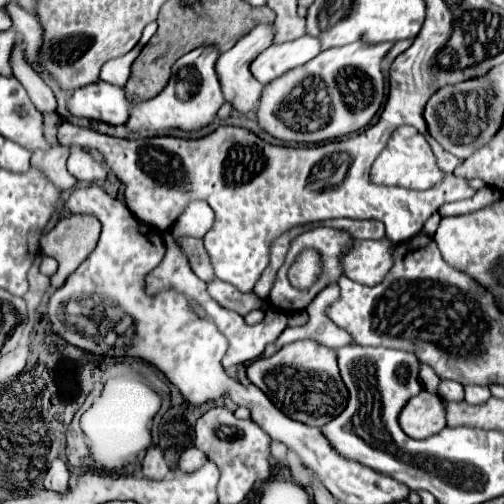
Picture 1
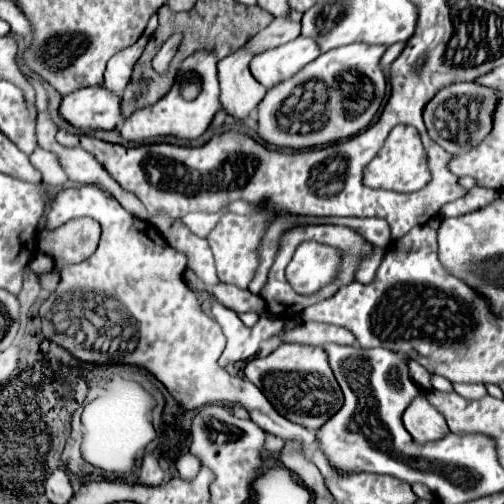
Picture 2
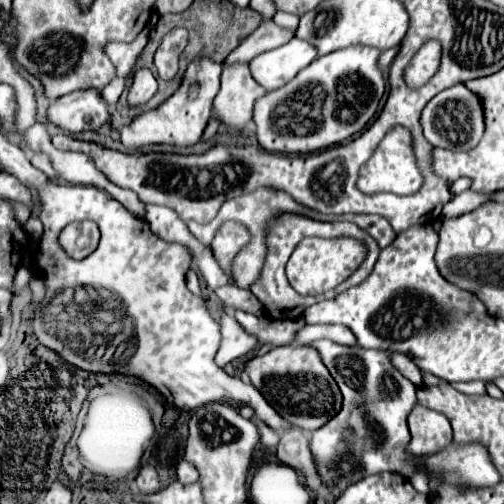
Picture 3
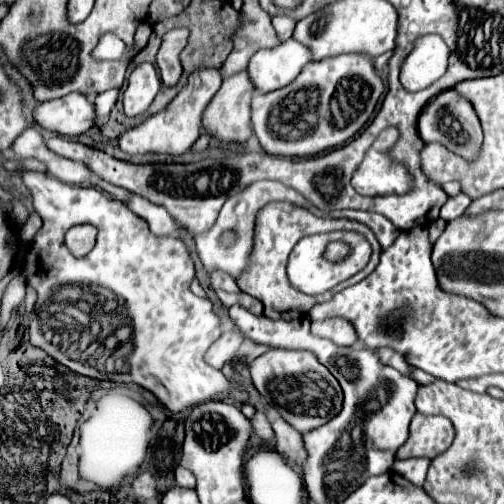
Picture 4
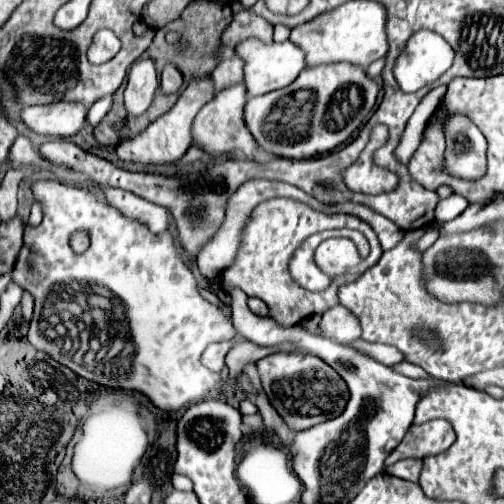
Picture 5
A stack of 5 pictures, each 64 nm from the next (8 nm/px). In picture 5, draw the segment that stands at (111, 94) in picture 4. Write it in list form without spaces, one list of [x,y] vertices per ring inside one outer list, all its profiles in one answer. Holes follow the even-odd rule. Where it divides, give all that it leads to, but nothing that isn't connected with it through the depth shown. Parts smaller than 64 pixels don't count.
[[[106,96],[106,98],[102,98],[100,102],[92,104],[92,106],[88,108],[88,114],[86,114],[86,124],[88,124],[88,126],[96,126],[96,124],[106,116],[106,112],[110,110],[110,106],[112,106],[112,96]]]

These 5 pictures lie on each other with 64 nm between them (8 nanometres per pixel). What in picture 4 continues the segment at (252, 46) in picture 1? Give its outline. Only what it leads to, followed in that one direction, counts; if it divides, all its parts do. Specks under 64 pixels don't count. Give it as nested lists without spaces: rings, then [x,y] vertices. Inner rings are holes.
[[[240,72],[236,76],[230,76],[222,82],[220,90],[216,92],[216,96],[210,100],[208,108],[204,110],[202,116],[202,132],[216,138],[220,144],[242,144],[246,146],[248,140],[252,138],[252,130],[250,130],[250,100],[254,96],[254,86],[248,80],[246,72]]]

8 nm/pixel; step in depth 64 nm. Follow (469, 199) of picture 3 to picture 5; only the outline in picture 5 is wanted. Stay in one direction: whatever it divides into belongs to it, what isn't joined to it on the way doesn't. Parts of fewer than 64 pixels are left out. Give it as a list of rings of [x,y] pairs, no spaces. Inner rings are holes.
[[[452,194],[452,196],[444,198],[444,200],[440,200],[440,204],[436,206],[434,216],[436,216],[438,222],[448,222],[448,220],[454,220],[456,216],[460,216],[466,206],[468,206],[468,200],[464,196]]]

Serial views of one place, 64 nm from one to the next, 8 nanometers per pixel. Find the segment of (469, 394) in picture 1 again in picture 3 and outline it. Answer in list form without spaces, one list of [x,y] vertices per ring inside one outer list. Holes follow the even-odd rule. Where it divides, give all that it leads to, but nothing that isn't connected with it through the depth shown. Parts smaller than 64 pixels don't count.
[[[478,380],[478,382],[458,382],[458,384],[452,384],[456,390],[464,392],[464,394],[484,394],[484,388],[486,388],[488,382],[484,380]]]

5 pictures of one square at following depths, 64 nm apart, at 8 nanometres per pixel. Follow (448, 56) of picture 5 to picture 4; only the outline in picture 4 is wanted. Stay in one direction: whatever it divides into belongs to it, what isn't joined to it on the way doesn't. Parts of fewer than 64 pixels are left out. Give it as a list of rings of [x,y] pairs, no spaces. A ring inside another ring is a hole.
[[[420,36],[400,68],[402,86],[408,92],[424,90],[446,72],[448,56],[448,46],[440,36]]]

